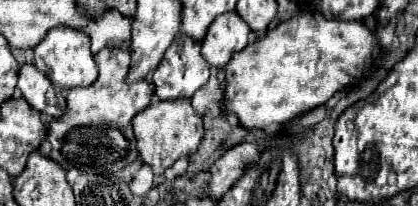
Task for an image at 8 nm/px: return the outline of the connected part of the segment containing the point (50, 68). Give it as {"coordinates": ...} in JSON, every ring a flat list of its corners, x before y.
{"coordinates":[[51,28,43,40,33,48,33,66,43,72,53,86,59,88,75,88,75,86,91,86,97,78,97,66,93,54,89,50,89,36,81,30,73,28]]}

